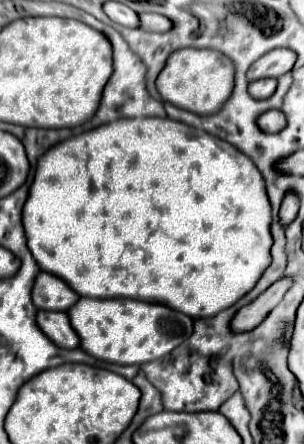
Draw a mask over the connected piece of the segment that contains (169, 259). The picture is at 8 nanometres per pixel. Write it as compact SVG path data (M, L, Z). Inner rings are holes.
M121 118L117 122L109 122L91 132L69 138L47 150L37 162L35 180L23 206L23 226L27 234L27 246L41 270L57 274L61 280L73 286L77 294L87 298L149 300L171 306L173 310L189 314L191 318L211 318L213 314L231 308L259 282L265 268L271 264L271 202L265 190L265 180L261 172L257 172L257 166L253 166L251 158L241 154L229 142L171 118Z

